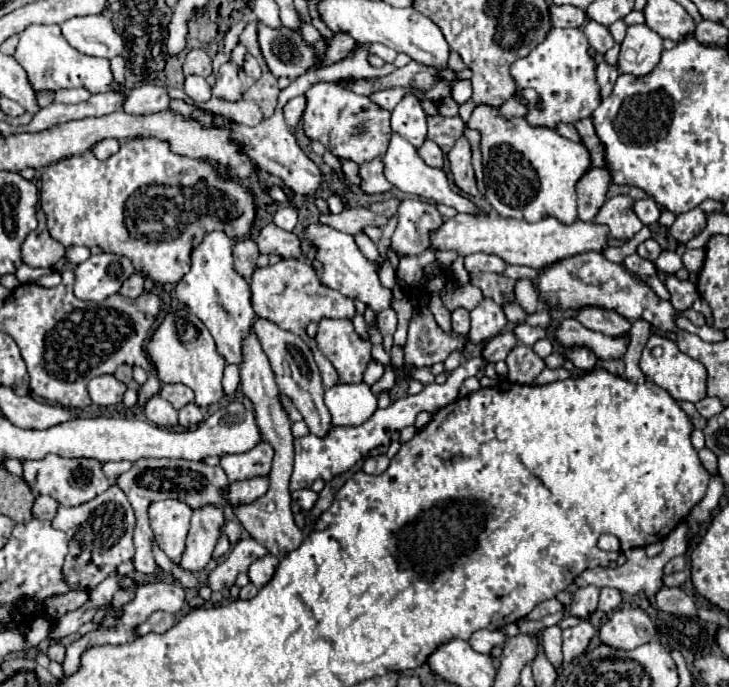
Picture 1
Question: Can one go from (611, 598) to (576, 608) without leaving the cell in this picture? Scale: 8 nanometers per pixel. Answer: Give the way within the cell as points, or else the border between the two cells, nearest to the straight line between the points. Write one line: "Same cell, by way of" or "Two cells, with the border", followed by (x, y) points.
Two cells, with the border (597, 610), (601, 588)

